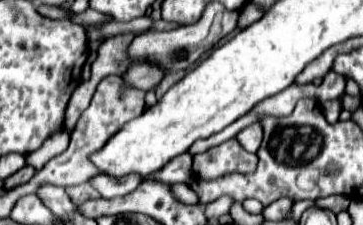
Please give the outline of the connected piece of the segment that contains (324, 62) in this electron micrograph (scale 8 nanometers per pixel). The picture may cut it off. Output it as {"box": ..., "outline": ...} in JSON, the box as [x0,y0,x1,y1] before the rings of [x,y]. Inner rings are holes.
{"box":[295,48,337,84],"outline":[[[333,48],[325,50],[323,56],[319,56],[319,60],[313,60],[313,62],[299,74],[299,80],[295,80],[295,82],[297,82],[297,84],[309,84],[309,82],[313,82],[315,78],[323,78],[323,76],[331,70],[331,64],[333,64],[335,56],[337,56],[337,52],[335,52]]]}

